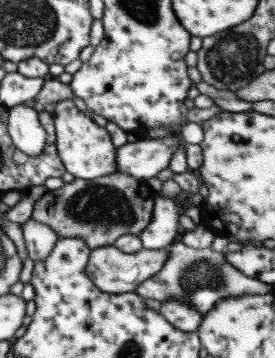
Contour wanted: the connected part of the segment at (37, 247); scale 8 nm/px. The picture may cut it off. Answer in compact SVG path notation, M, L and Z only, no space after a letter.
M36 219L26 220L20 225L20 228L22 228L22 236L24 236L29 257L33 261L46 259L59 239L50 226L36 221Z

